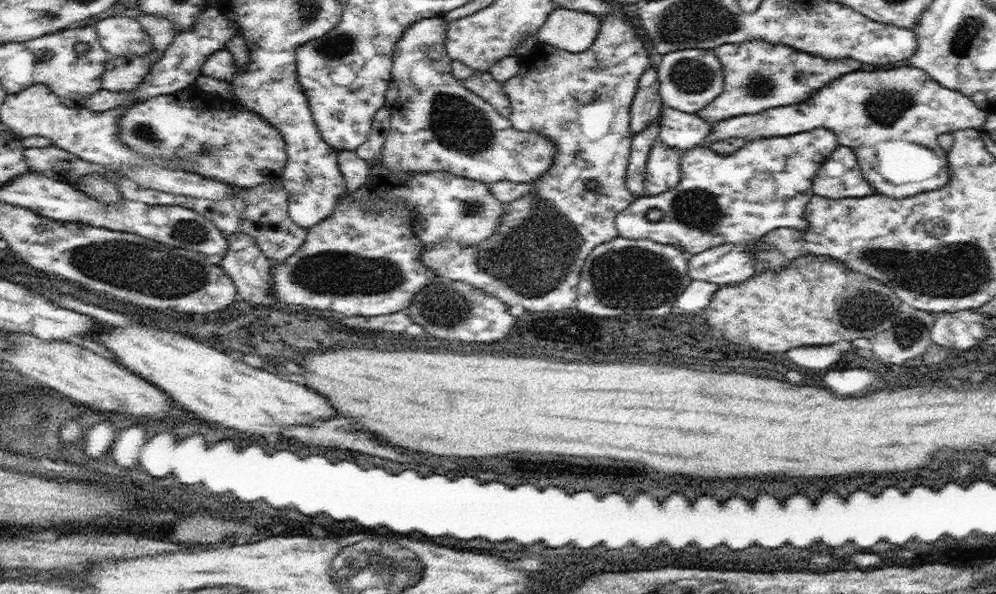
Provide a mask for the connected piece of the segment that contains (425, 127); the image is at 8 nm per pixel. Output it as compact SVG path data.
M442 16L434 18L421 18L418 22L410 25L402 34L400 42L395 47L393 54L393 65L391 68L392 82L394 82L399 90L398 98L392 105L391 112L391 127L386 140L384 141L381 150L381 159L383 165L386 165L394 174L398 173L425 173L444 171L452 175L462 176L464 178L471 178L472 180L479 180L485 182L487 185L493 182L510 181L510 182L527 182L536 183L541 176L550 168L550 165L555 161L557 150L555 144L545 136L537 132L530 132L524 130L516 130L508 118L500 115L489 102L486 102L481 96L470 92L451 71L451 65L454 61L450 58L445 47L446 34L449 27Z

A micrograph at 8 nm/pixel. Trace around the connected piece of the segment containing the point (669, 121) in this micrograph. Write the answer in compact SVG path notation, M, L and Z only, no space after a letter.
M665 105L658 122L659 139L681 153L704 144L713 127L696 113L684 113Z

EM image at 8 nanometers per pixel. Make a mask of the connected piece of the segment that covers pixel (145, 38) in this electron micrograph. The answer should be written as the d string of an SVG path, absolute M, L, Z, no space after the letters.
M107 17L94 24L100 45L110 57L138 55L147 57L152 47L150 35L142 28L139 19Z

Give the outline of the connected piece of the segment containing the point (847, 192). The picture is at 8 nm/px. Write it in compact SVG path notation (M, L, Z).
M842 145L826 158L813 184L814 194L826 198L862 198L875 193L875 188L863 177L854 150Z

